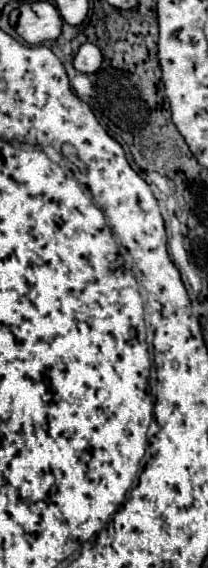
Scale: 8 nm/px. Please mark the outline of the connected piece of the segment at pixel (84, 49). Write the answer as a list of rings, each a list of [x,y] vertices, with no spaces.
[[[82,44],[78,54],[74,56],[74,68],[78,72],[84,72],[84,74],[90,74],[90,72],[96,72],[102,64],[102,54],[98,50],[98,46],[94,44]]]

